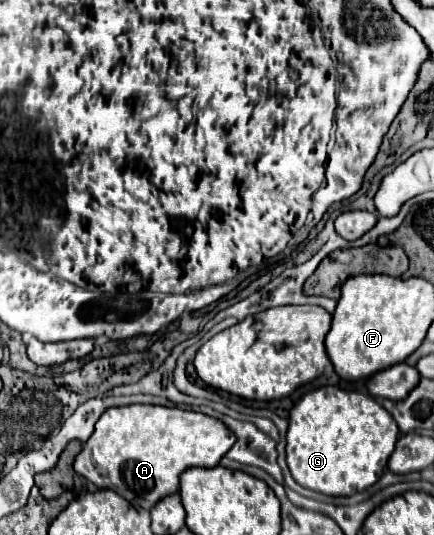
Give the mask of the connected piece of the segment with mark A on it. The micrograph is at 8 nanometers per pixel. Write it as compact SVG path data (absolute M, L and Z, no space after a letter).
M127 405L107 409L95 423L95 431L75 459L75 471L99 489L111 489L135 507L151 509L157 501L179 491L179 475L189 467L217 467L221 457L233 447L233 431L221 421L195 411L161 405Z

